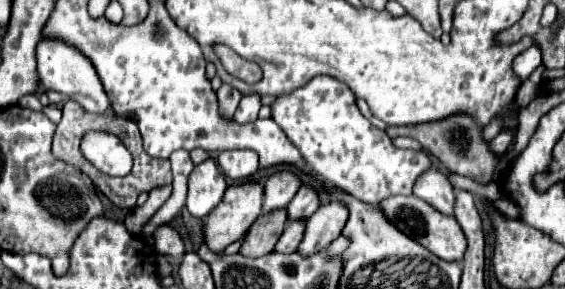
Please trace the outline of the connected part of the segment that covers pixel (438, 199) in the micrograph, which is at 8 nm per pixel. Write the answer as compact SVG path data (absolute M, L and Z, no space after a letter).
M434 167L430 169L430 173L424 173L420 177L418 185L414 185L414 195L424 199L426 203L430 203L434 209L438 209L444 215L454 213L454 203L456 203L454 187L448 181L448 177Z

